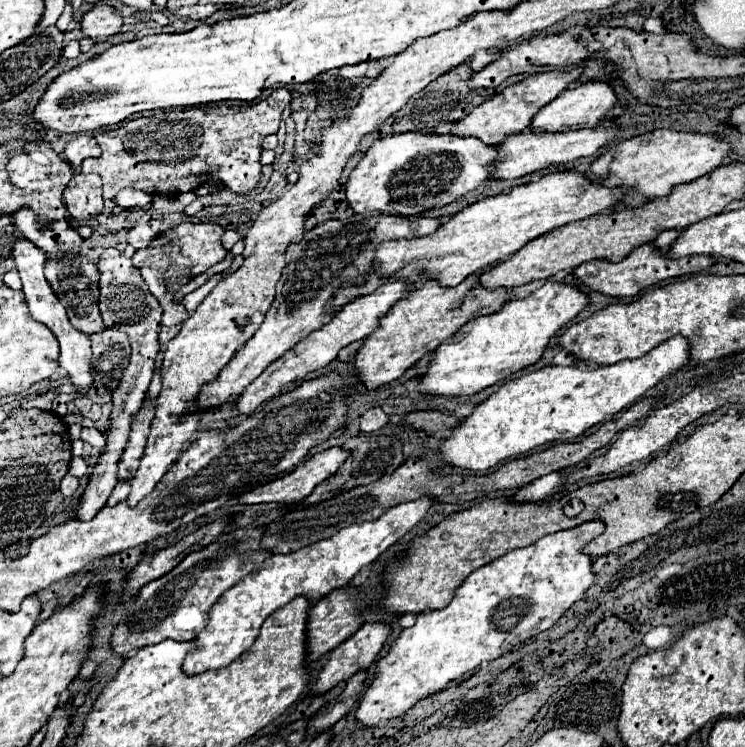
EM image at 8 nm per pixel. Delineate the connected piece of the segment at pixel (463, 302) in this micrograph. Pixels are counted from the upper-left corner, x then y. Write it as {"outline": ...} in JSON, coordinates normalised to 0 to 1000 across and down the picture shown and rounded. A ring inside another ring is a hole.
{"outline":[[[643,367],[630,369],[627,375],[621,375],[616,383],[611,386],[595,386],[589,383],[587,375],[573,375],[565,386],[554,388],[552,394],[546,394],[544,399],[538,399],[514,428],[509,428],[511,434],[506,436],[503,444],[498,444],[490,455],[487,463],[482,466],[479,477],[477,477],[477,498],[482,503],[482,509],[490,514],[493,522],[503,522],[514,514],[522,514],[528,509],[533,509],[546,493],[552,493],[557,485],[562,485],[573,471],[581,471],[592,458],[603,455],[608,447],[613,447],[613,442],[627,434],[632,426],[638,423],[651,423],[651,420],[662,420],[667,415],[675,412],[675,407],[681,404],[681,388],[678,386],[667,386],[667,388],[654,388],[646,386],[643,380]]]}

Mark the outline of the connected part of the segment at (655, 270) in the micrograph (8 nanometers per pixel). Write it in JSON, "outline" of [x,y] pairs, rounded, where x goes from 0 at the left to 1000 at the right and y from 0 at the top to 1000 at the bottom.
{"outline":[[[863,327],[858,332],[852,332],[839,348],[823,353],[823,351],[812,351],[812,348],[793,348],[788,353],[780,353],[769,361],[772,372],[777,372],[785,383],[793,383],[796,388],[807,391],[809,396],[823,396],[823,399],[847,399],[855,396],[860,388],[895,375],[895,372],[906,372],[906,369],[917,369],[917,367],[930,367],[930,364],[941,364],[949,361],[957,353],[954,343],[922,343],[922,345],[909,345],[901,348],[890,340],[885,340],[885,335],[877,327]]]}

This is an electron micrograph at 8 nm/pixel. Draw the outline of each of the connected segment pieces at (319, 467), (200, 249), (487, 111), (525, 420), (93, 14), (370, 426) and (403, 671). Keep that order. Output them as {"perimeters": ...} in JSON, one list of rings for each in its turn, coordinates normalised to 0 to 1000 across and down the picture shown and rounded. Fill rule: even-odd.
{"perimeters":[[[[442,600],[436,605],[428,605],[417,613],[412,613],[409,618],[404,618],[393,632],[388,632],[388,635],[372,640],[372,643],[364,643],[361,648],[353,648],[348,653],[340,653],[340,656],[323,661],[321,669],[323,669],[323,675],[361,675],[361,672],[366,672],[366,675],[391,675],[391,672],[404,672],[420,659],[420,653],[428,645],[434,645],[444,635],[450,635],[450,629],[466,616],[466,608],[468,605],[463,605],[458,600]]],[[[246,297],[235,303],[235,308],[227,308],[208,319],[203,327],[192,335],[184,335],[179,343],[179,353],[187,359],[192,375],[197,378],[203,394],[216,404],[219,410],[219,434],[232,436],[240,434],[251,426],[251,415],[243,404],[232,404],[232,394],[240,386],[240,380],[248,380],[254,372],[272,367],[283,356],[294,353],[302,345],[302,335],[297,329],[297,316],[299,305],[294,300],[259,300],[259,297]],[[227,369],[232,375],[227,375]]],[[[769,91],[764,96],[729,96],[729,99],[715,99],[715,102],[705,104],[702,110],[694,110],[689,115],[681,115],[672,126],[667,126],[659,134],[648,137],[646,142],[632,147],[624,158],[611,163],[605,179],[619,182],[619,185],[638,182],[654,195],[667,195],[667,193],[675,190],[678,182],[702,177],[713,166],[713,158],[732,139],[737,139],[742,131],[748,131],[766,110],[772,110],[777,99],[780,99],[780,91]]],[[[917,450],[898,452],[887,463],[877,466],[868,477],[858,482],[834,482],[823,490],[804,490],[796,495],[780,495],[774,490],[734,490],[718,498],[699,501],[683,511],[678,511],[667,525],[662,525],[654,535],[648,535],[589,597],[587,605],[597,621],[627,627],[635,632],[651,632],[664,627],[675,616],[694,613],[699,608],[715,605],[740,592],[761,592],[783,584],[793,570],[820,562],[828,552],[847,544],[860,533],[871,519],[887,511],[893,503],[906,501],[917,490],[925,487],[925,461]]],[[[128,5],[114,21],[114,48],[125,56],[141,56],[146,48],[160,46],[165,27],[146,5]]],[[[497,546],[483,560],[483,576],[499,581],[514,573],[522,564],[523,558],[511,546]]],[[[804,696],[785,699],[780,704],[753,710],[745,715],[734,715],[718,728],[686,736],[678,744],[662,750],[659,755],[651,755],[640,760],[635,768],[624,774],[624,779],[613,787],[605,809],[595,817],[570,819],[560,825],[557,838],[544,841],[536,854],[525,862],[522,873],[506,884],[503,892],[503,908],[498,918],[490,924],[482,948],[477,953],[477,961],[490,972],[501,975],[511,964],[528,964],[541,959],[549,948],[554,948],[562,937],[592,926],[603,913],[619,908],[621,902],[638,897],[648,886],[659,886],[670,881],[672,876],[683,873],[689,865],[699,862],[707,854],[721,851],[723,846],[737,843],[756,822],[764,817],[783,793],[799,779],[799,768],[793,763],[793,744],[783,742],[783,731],[788,731],[799,718],[809,715],[812,704]]]]}

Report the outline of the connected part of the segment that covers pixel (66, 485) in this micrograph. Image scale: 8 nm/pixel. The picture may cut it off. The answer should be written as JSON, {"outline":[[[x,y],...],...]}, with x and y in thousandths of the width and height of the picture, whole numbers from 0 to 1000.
{"outline":[[[90,635],[85,643],[82,643],[82,659],[87,667],[95,667],[106,653],[106,640],[101,640],[98,635]]]}

